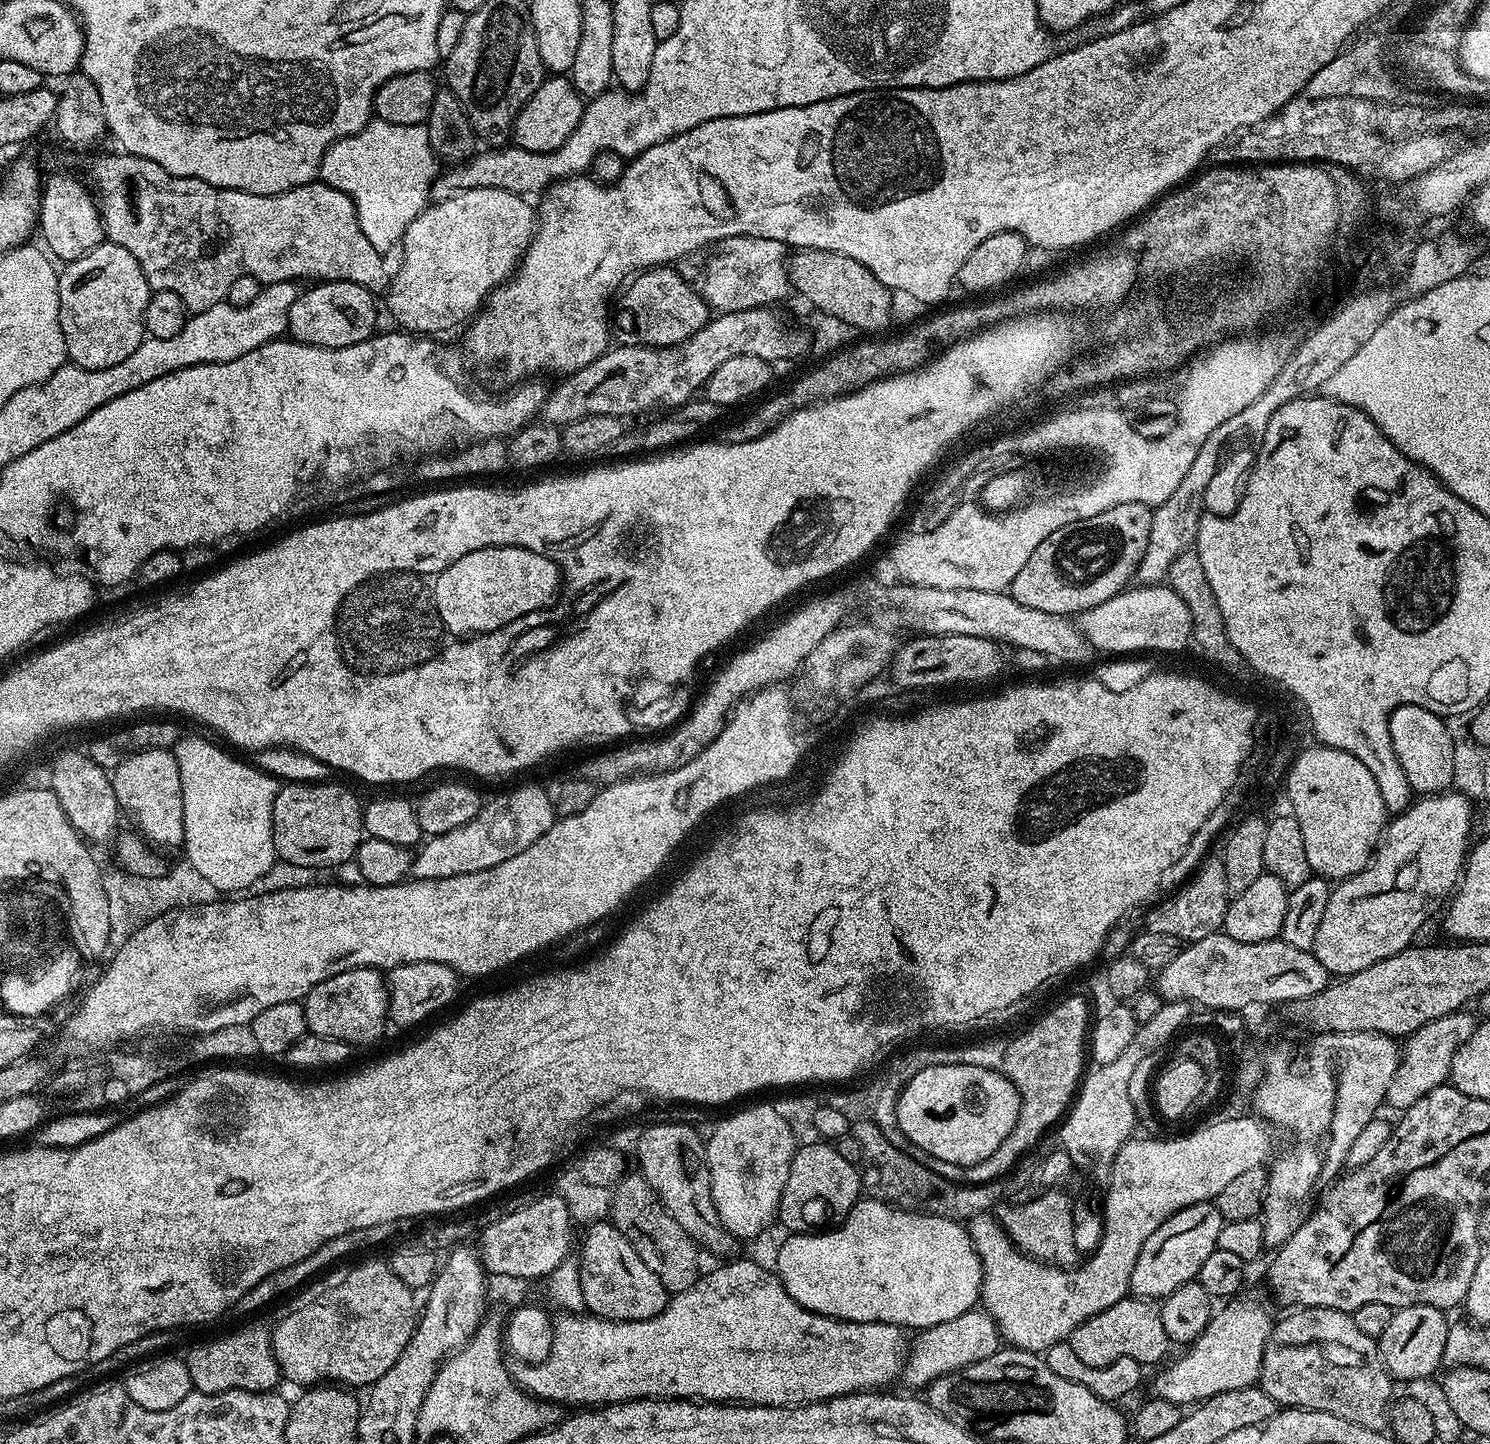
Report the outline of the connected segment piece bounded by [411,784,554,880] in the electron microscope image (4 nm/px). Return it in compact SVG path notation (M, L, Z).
M534 785L504 792L489 804L487 801L478 815L470 818L470 822L464 826L458 826L458 830L427 837L413 855L411 875L418 880L437 880L454 878L454 874L474 874L478 870L498 866L498 862L506 862L506 858L522 854L526 846L534 846L534 842L538 842L538 838L542 838L553 823L553 801L544 796L536 800Z

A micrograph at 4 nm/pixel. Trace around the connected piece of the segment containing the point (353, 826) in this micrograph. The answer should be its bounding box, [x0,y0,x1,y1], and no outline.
[272,782,366,868]

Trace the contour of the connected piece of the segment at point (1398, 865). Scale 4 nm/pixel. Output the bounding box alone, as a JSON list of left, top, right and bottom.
[1311,791,1472,977]

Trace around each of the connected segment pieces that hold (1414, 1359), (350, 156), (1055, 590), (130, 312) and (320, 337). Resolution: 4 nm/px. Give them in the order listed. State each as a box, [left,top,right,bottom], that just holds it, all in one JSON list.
[[1378,1304,1449,1382],[318,118,438,254],[1010,502,1153,617],[58,242,150,370],[286,280,377,348]]

